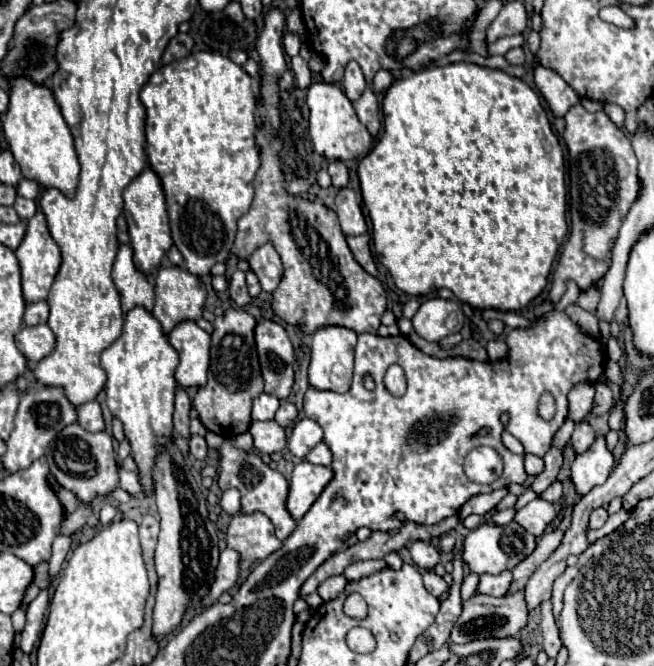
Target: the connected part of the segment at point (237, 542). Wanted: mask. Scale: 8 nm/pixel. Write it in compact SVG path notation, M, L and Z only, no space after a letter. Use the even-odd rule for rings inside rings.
M262 513L234 515L226 531L226 541L240 555L240 571L250 569L256 561L266 559L282 547L282 541L274 535L274 525Z

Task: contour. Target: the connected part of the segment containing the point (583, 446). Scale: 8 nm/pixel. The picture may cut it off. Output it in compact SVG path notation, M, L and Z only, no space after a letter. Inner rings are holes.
M582 419L580 423L576 423L574 435L572 435L572 447L576 449L576 453L588 451L588 447L592 445L592 439L596 439L592 425L586 419Z

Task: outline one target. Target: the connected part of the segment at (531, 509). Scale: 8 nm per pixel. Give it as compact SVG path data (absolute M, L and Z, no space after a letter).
M538 497L538 499L530 501L526 507L522 507L522 509L516 513L514 521L516 521L518 525L522 525L528 533L540 537L540 535L544 533L544 529L546 529L556 517L558 517L556 507L554 507L552 503L548 503L548 501L544 501L542 497Z

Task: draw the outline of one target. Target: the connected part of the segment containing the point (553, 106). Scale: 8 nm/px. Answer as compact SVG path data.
M538 65L534 69L534 81L554 117L564 117L570 107L580 103L580 95L576 95L576 91L552 69Z

